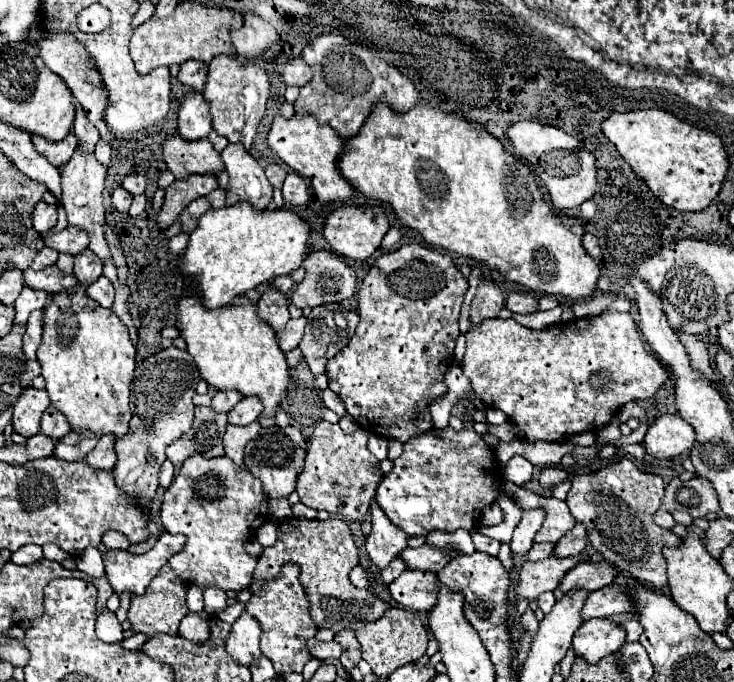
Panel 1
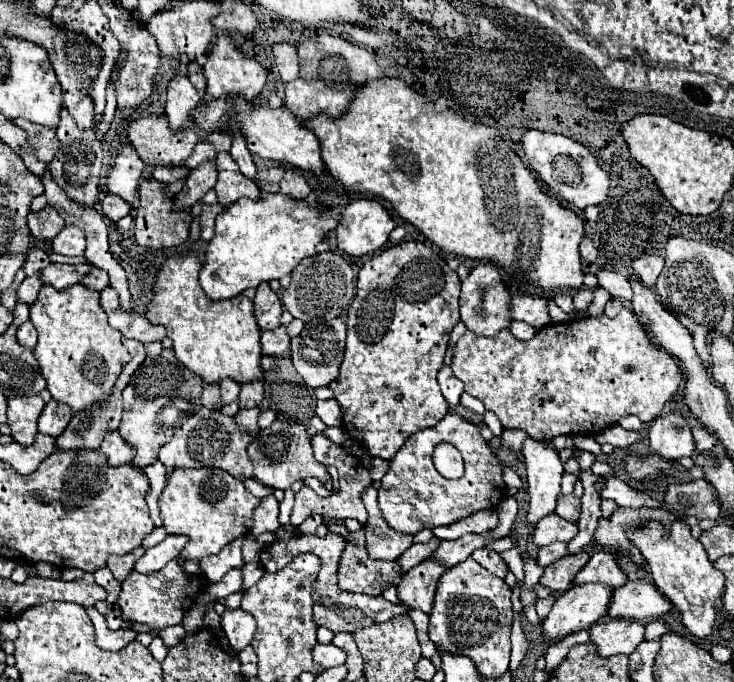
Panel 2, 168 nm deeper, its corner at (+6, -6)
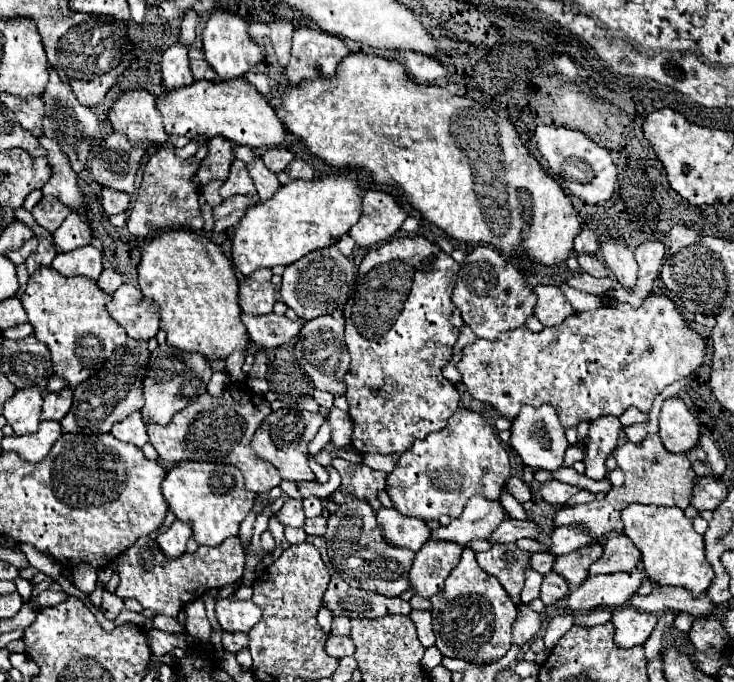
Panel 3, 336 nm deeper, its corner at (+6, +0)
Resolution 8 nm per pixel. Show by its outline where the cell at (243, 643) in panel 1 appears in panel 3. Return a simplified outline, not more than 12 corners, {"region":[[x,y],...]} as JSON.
{"region":[[216,600],[226,632],[250,632],[262,618],[252,600]]}

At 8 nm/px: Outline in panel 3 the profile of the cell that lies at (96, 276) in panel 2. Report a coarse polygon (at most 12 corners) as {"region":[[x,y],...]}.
{"region":[[104,268],[98,288],[114,294],[124,280],[112,268]]}

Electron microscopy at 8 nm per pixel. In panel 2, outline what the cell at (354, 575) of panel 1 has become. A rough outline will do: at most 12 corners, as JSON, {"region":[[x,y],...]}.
{"region":[[364,528],[350,532],[340,558],[338,586],[380,596],[398,586],[398,562],[374,562]]}

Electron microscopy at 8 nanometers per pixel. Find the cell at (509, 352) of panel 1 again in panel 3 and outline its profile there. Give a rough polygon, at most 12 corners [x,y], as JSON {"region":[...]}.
{"region":[[652,294],[462,348],[468,392],[514,420],[648,412],[704,340]]}

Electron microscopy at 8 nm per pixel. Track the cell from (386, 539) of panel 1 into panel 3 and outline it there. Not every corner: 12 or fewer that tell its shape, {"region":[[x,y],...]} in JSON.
{"region":[[380,508],[376,520],[386,542],[418,552],[430,538],[426,522]]}

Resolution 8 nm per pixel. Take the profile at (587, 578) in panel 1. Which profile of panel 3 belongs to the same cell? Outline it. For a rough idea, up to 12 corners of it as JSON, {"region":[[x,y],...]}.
{"region":[[610,536],[590,574],[632,572],[640,558],[628,536]]}

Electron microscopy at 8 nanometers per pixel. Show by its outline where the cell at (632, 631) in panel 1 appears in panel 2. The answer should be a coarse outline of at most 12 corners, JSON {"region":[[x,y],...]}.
{"region":[[662,620],[646,624],[646,640],[660,638],[670,632]]}

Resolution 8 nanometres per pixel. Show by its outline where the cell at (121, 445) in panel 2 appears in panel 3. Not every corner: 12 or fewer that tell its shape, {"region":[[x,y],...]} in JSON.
{"region":[[140,412],[112,426],[112,436],[142,448],[148,432]]}

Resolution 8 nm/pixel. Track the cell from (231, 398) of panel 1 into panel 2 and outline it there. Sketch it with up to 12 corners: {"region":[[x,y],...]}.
{"region":[[220,380],[222,402],[238,398],[240,384],[236,380]]}

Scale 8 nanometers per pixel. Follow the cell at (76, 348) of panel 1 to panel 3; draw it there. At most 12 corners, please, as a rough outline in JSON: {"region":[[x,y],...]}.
{"region":[[40,268],[22,296],[70,390],[128,342],[96,280]]}

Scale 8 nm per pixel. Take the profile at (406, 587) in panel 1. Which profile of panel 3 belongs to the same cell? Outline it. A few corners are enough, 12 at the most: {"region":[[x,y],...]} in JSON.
{"region":[[426,542],[408,574],[410,590],[432,598],[462,546]]}

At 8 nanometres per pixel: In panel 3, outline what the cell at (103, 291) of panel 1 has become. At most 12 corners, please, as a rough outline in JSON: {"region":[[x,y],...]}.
{"region":[[130,284],[106,310],[134,340],[158,332],[156,306]]}

